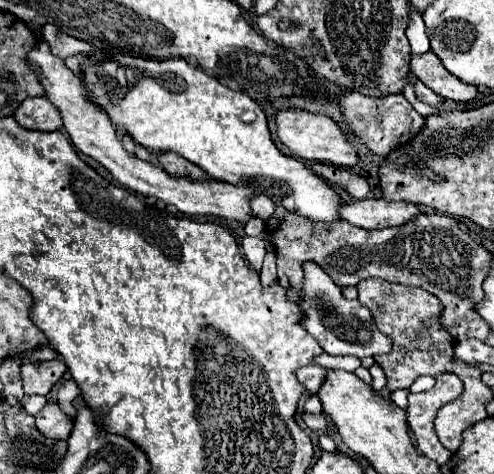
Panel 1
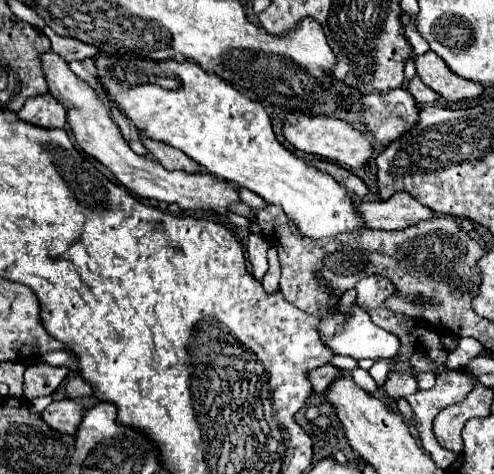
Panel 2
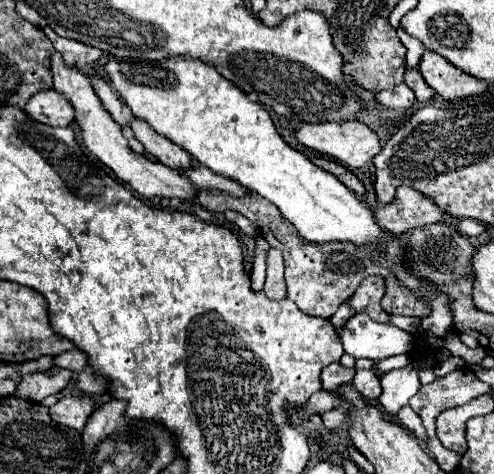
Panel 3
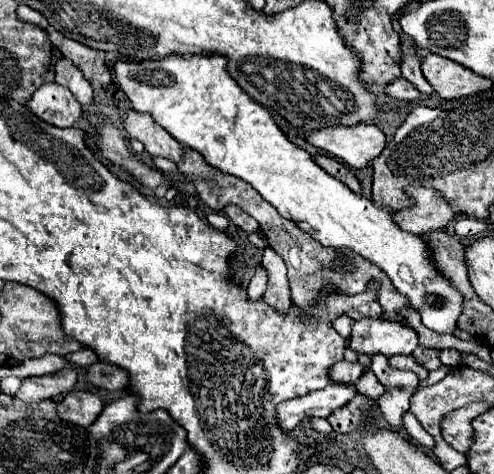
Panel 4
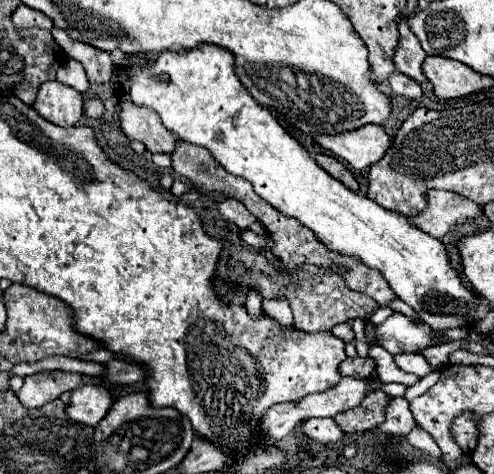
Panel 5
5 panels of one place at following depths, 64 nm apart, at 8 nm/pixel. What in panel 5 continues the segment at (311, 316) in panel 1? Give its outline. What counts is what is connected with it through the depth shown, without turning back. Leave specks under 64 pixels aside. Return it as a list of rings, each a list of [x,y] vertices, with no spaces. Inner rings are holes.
[[[394,312],[378,328],[366,324],[366,334],[370,342],[376,340],[390,354],[402,354],[402,352],[422,352],[424,348],[432,346],[432,340],[436,336],[444,336],[448,340],[462,340],[468,334],[468,330],[448,328],[446,332],[434,332],[432,328],[426,328],[426,324],[422,324],[420,320],[408,318],[402,312]]]

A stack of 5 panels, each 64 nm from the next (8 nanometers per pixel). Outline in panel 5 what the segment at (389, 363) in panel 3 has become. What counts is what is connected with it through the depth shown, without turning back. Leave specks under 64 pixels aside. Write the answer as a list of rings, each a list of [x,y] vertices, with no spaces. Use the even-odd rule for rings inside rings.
[[[400,354],[400,356],[394,356],[394,360],[396,360],[396,364],[404,370],[404,372],[412,372],[412,374],[416,374],[416,376],[426,376],[426,374],[430,374],[432,372],[432,366],[430,366],[430,362],[422,356],[422,354]]]

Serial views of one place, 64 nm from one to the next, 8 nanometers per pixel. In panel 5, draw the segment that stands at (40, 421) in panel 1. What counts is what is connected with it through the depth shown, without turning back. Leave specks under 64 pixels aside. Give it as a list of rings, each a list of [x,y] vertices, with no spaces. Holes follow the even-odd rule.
[[[86,384],[72,392],[72,400],[66,406],[66,414],[82,424],[98,426],[114,404],[110,388],[102,384]]]

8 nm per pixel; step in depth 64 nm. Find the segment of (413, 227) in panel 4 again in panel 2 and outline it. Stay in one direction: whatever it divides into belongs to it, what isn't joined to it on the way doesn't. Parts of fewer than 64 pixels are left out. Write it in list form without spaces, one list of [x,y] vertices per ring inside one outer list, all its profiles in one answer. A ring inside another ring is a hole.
[[[398,192],[386,202],[362,202],[358,204],[368,228],[372,230],[404,230],[420,220],[432,220],[434,210],[414,200],[408,192]]]

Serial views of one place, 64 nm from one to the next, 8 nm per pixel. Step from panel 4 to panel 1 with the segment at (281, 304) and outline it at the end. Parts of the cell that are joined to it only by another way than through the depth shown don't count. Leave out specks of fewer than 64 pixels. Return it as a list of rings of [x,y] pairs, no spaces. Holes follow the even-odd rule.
[[[272,250],[264,258],[260,280],[262,280],[262,286],[270,286],[276,282],[276,254]]]

